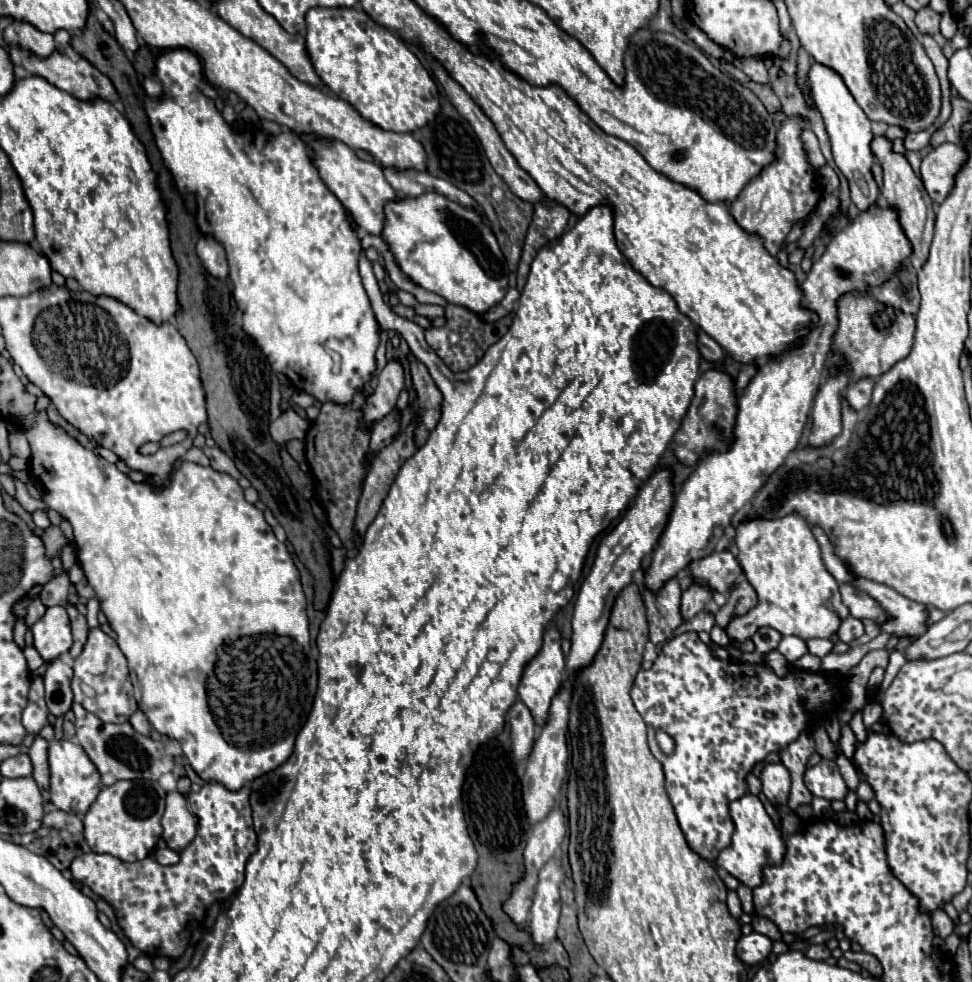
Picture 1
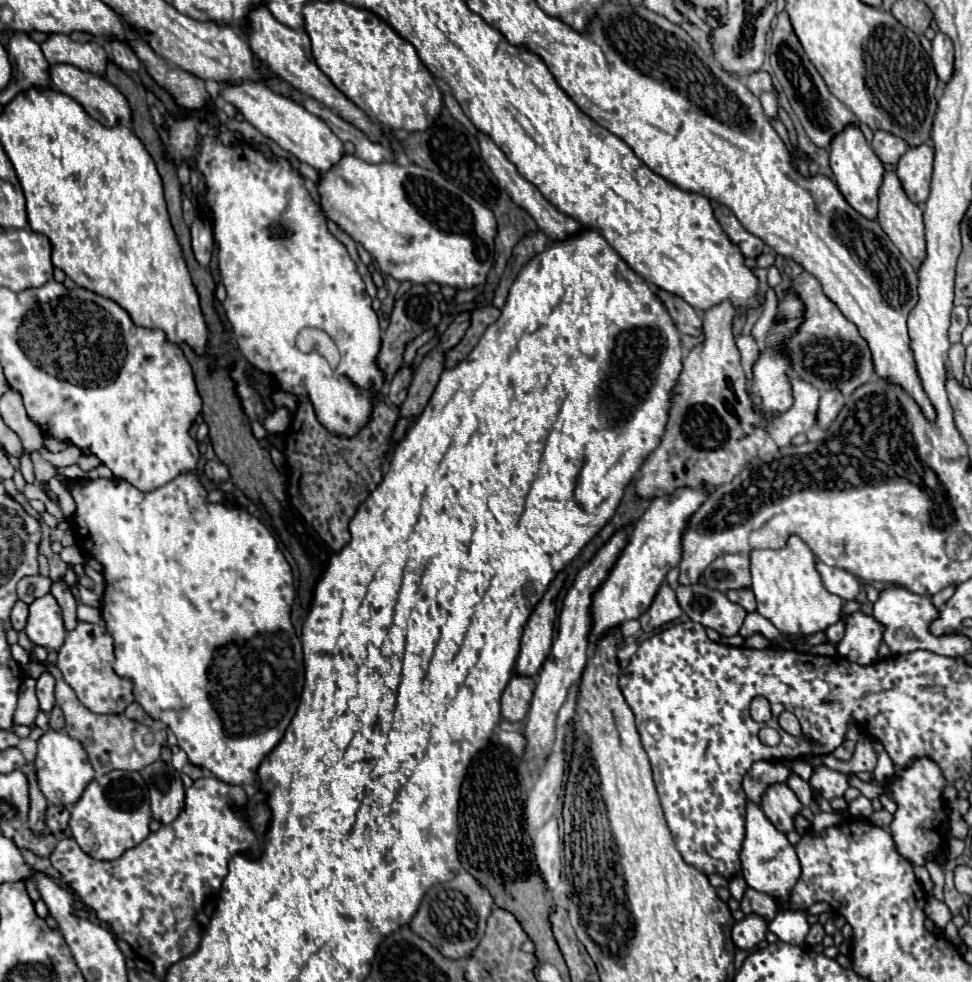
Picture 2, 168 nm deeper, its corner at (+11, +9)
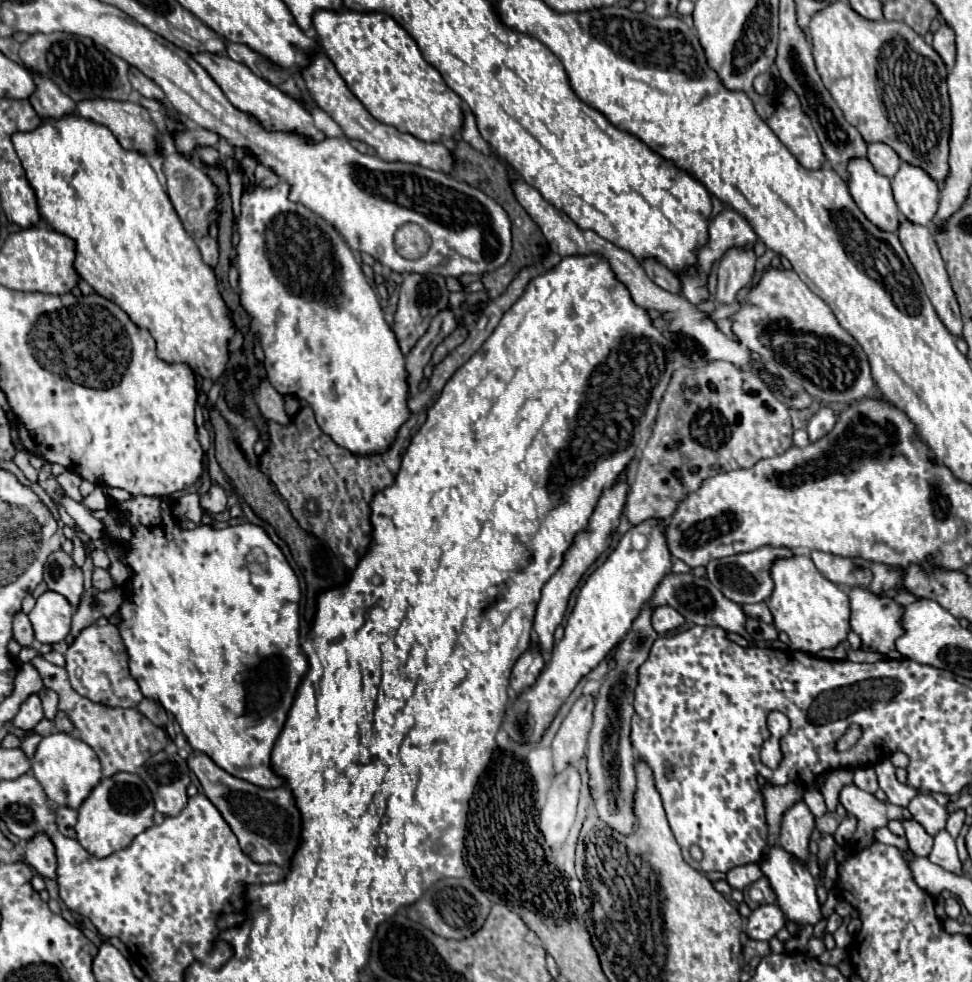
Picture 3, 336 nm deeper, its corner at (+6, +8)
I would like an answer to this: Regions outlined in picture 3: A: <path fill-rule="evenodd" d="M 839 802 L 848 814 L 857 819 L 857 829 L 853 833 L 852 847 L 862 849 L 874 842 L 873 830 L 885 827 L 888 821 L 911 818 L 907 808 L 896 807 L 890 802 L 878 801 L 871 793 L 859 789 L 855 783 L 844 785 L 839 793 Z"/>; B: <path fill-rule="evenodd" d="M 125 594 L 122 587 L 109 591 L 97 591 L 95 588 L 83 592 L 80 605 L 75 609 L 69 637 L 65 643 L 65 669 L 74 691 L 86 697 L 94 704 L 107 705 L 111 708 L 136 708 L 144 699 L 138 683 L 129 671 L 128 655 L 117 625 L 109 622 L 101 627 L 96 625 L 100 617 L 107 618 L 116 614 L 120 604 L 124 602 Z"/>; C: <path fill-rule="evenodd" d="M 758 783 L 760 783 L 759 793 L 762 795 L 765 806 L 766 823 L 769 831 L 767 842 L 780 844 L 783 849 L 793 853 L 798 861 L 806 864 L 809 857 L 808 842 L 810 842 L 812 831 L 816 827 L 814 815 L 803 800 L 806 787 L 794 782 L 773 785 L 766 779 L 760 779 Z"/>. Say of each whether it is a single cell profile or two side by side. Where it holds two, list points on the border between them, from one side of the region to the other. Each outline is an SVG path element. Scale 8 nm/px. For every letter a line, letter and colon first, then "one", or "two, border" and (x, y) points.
A: one
B: two, border (95, 624), (86, 626), (66, 645)
C: two, border (802, 799), (796, 800), (781, 815), (778, 822), (777, 843)

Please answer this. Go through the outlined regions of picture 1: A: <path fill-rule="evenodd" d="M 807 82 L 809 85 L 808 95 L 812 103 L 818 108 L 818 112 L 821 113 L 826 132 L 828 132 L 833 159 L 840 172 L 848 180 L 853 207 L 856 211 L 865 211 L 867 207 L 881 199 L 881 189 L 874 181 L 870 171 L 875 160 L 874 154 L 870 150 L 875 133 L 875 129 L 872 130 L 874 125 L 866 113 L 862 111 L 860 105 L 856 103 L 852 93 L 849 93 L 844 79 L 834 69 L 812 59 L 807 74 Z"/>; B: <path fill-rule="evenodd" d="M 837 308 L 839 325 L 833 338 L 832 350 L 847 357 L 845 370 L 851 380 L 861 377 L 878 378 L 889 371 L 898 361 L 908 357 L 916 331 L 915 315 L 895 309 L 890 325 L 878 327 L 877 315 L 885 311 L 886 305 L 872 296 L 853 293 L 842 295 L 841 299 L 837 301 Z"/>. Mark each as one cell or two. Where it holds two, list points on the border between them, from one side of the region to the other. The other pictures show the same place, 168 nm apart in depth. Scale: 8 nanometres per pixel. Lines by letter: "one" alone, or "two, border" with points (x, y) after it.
A: one
B: one

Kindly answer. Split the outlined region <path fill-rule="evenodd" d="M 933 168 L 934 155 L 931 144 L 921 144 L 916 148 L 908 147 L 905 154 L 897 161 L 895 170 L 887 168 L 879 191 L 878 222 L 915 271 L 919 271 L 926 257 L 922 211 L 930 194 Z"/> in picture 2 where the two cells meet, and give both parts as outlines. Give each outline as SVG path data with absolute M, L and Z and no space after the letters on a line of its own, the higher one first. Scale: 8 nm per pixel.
M925 143L916 148L908 147L894 170L909 200L920 208L924 207L930 194L933 168L933 150L931 144Z
M887 168L879 191L878 222L891 242L897 246L903 258L909 261L915 271L919 271L921 263L926 257L926 236L922 211L923 208L913 204L905 194L901 181L897 178L897 173L893 169Z

